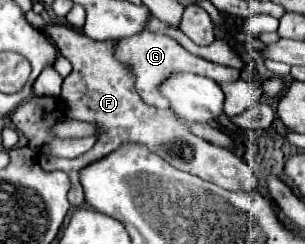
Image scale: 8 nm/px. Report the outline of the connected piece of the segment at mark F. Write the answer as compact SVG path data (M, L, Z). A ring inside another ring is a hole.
M52 26L50 38L60 50L60 54L68 58L72 64L72 72L64 78L62 94L60 94L66 116L72 120L92 122L100 128L100 132L96 134L94 148L88 150L82 158L64 160L64 158L54 158L44 152L38 154L38 164L44 170L62 170L70 176L70 204L72 206L84 206L84 194L78 182L78 172L84 166L108 156L110 152L130 142L142 144L150 152L164 158L174 168L194 174L202 180L214 182L226 190L248 190L248 192L260 190L260 182L256 174L242 158L238 158L236 154L232 154L230 150L222 146L216 146L192 134L190 128L170 108L158 110L140 100L140 94L136 92L136 84L132 84L132 68L124 68L120 60L114 60L112 56L112 48L116 48L114 40L98 42L84 36L82 30L76 30L70 26Z

